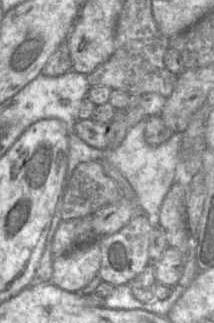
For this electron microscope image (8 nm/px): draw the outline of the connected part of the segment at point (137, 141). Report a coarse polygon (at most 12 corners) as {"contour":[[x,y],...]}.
{"contour":[[146,119],[102,158],[127,179],[141,212],[158,226],[176,179],[182,133],[158,146]]}

